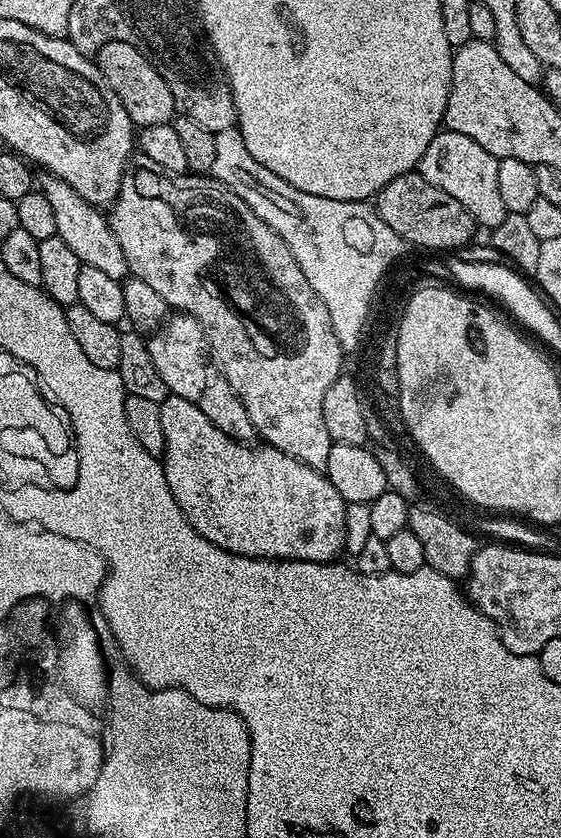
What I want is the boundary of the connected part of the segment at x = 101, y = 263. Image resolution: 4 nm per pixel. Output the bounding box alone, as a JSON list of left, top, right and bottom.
[40,174,130,280]

